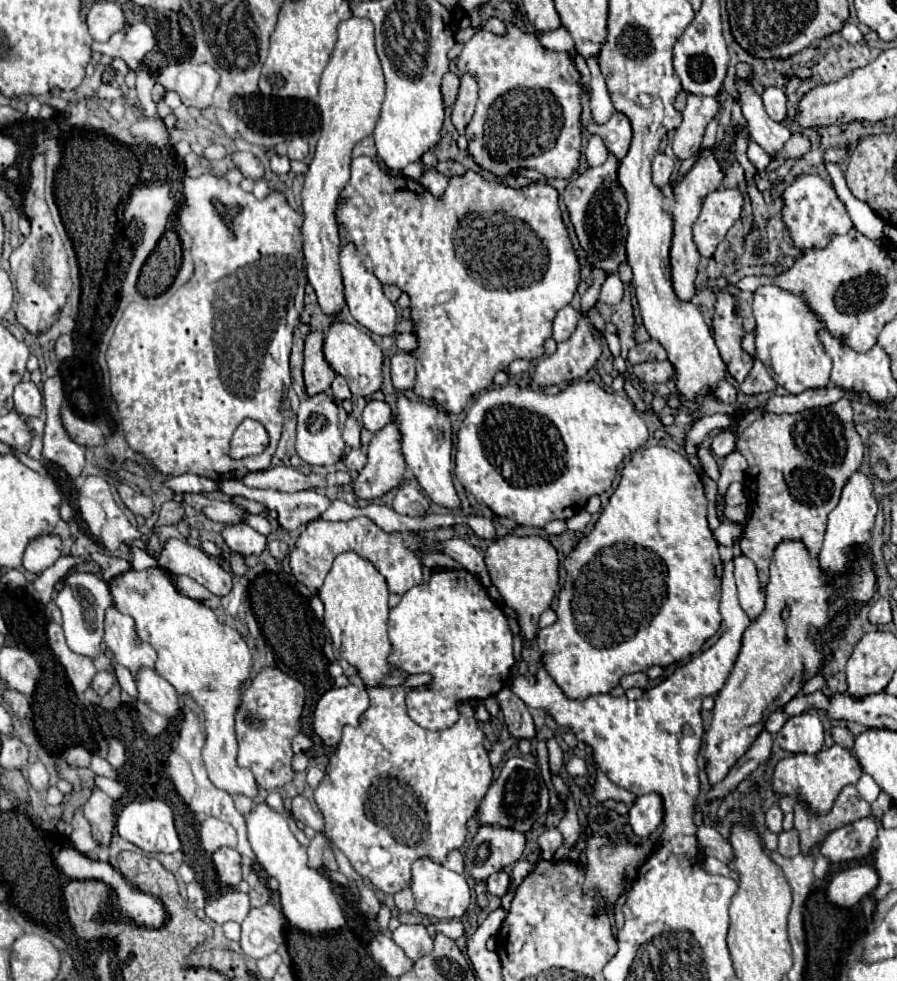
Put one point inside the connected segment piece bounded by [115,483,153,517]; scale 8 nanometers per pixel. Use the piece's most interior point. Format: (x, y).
(137, 502)

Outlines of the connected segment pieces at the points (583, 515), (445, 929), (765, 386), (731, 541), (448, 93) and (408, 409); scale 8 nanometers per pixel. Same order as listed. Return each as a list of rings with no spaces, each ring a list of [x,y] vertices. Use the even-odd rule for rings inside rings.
[[[581,509],[571,519],[567,519],[567,527],[569,527],[569,531],[581,531],[589,525],[589,521],[591,521],[591,515],[585,509]]]
[[[437,921],[435,925],[429,925],[431,937],[435,937],[437,931],[445,933],[445,935],[451,937],[451,939],[457,939],[457,937],[461,937],[461,935],[465,933],[465,927],[463,927],[461,921]]]
[[[759,359],[755,361],[751,373],[747,375],[747,379],[739,385],[739,389],[745,395],[757,395],[757,393],[769,393],[777,389],[777,383],[771,379],[771,375],[767,373],[767,369],[763,367],[763,363],[759,363]]]
[[[733,521],[731,523],[721,523],[719,529],[713,531],[713,535],[715,535],[719,545],[733,547],[739,541],[739,537],[743,535],[743,525],[741,523],[733,523]]]
[[[455,73],[443,75],[443,81],[441,81],[441,93],[443,93],[445,107],[453,107],[455,99],[457,99],[457,91],[459,91],[459,77],[457,77]]]
[[[399,397],[395,423],[401,431],[401,449],[407,461],[407,467],[417,477],[419,485],[425,489],[429,499],[439,507],[459,509],[461,501],[453,487],[451,479],[451,423],[443,409],[429,405],[425,401],[409,401],[407,397]]]

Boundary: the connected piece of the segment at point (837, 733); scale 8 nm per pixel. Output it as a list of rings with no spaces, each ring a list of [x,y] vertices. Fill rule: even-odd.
[[[833,727],[825,735],[825,745],[835,745],[835,743],[851,749],[853,743],[855,743],[855,735],[847,727]]]

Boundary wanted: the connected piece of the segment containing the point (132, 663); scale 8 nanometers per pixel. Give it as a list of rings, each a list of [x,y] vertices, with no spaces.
[[[115,607],[107,609],[103,639],[105,645],[115,653],[115,659],[131,673],[135,673],[139,667],[153,667],[157,659],[155,649],[137,637],[135,621]]]

